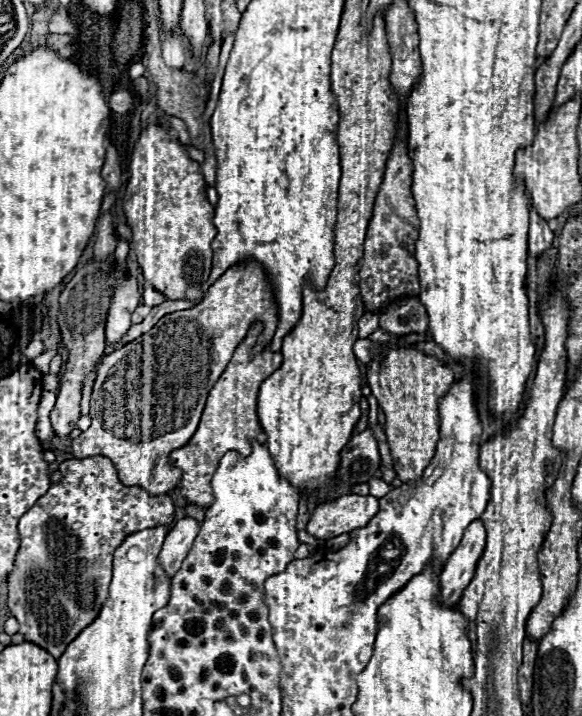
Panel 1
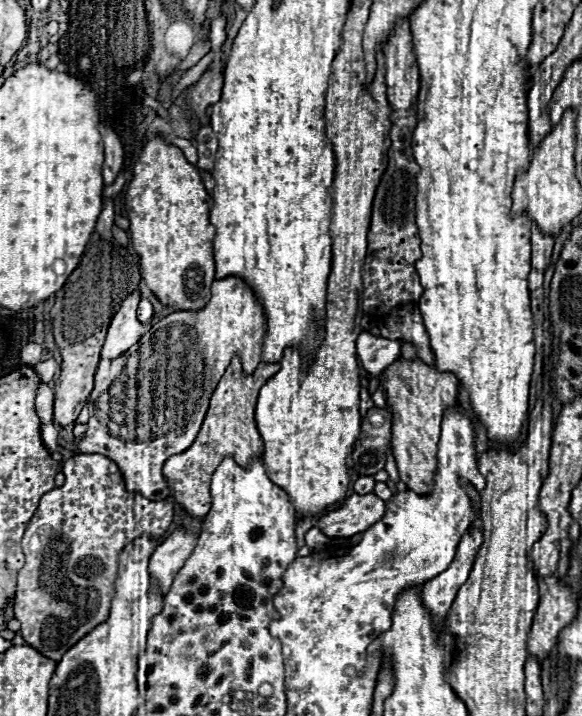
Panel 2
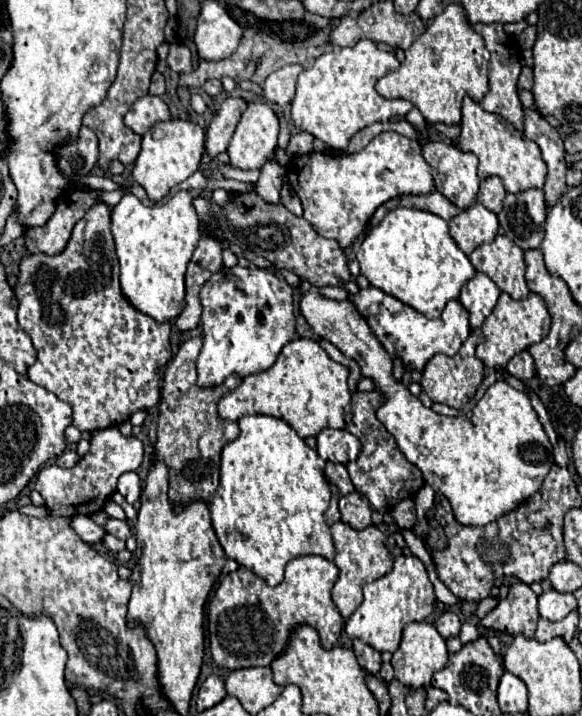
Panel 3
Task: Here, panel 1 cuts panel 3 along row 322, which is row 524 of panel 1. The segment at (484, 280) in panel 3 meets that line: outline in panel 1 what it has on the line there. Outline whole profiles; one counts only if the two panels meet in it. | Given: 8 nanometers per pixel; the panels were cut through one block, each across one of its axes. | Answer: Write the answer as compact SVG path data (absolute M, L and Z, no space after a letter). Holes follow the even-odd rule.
M474 520L466 528L460 546L454 550L454 554L444 564L438 576L440 588L436 600L440 606L454 606L460 600L462 590L474 578L474 570L484 552L484 544L486 544L486 530L480 520Z

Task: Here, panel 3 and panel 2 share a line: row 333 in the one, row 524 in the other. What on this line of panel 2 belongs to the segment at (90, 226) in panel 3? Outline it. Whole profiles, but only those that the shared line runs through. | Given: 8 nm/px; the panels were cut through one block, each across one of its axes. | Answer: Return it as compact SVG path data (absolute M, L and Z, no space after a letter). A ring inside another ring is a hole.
M78 454L64 462L62 472L66 482L60 488L52 488L40 498L40 504L26 524L22 550L24 566L18 570L16 594L12 610L16 610L16 620L20 620L22 636L28 646L36 648L40 654L60 662L72 644L86 636L94 626L104 622L112 602L112 588L118 572L118 552L140 536L160 538L174 518L174 506L168 500L148 500L140 494L128 492L124 488L124 478L118 466L102 454Z

